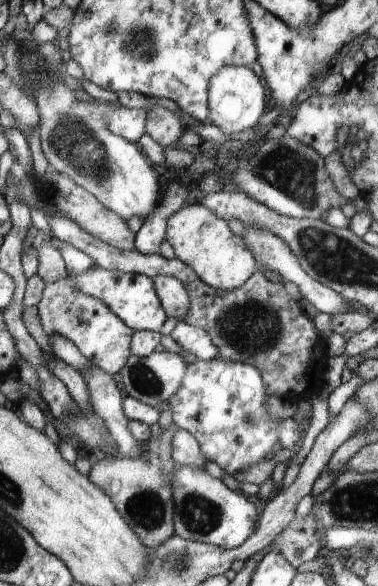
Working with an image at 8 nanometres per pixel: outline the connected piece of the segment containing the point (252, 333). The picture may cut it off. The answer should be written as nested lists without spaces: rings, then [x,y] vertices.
[[[55,212],[46,216],[52,231],[52,237],[84,251],[96,265],[113,271],[148,276],[152,279],[159,275],[172,276],[182,282],[190,298],[190,308],[184,318],[184,323],[202,328],[210,336],[212,344],[218,350],[218,359],[226,362],[244,362],[252,364],[260,372],[268,395],[279,397],[283,401],[298,402],[298,398],[313,398],[323,392],[325,372],[327,370],[328,347],[319,334],[313,320],[300,308],[299,302],[292,299],[281,282],[272,282],[258,270],[236,290],[216,290],[202,282],[192,268],[176,258],[164,258],[160,254],[143,254],[136,250],[123,251],[100,239],[89,232],[83,231],[71,218]]]

